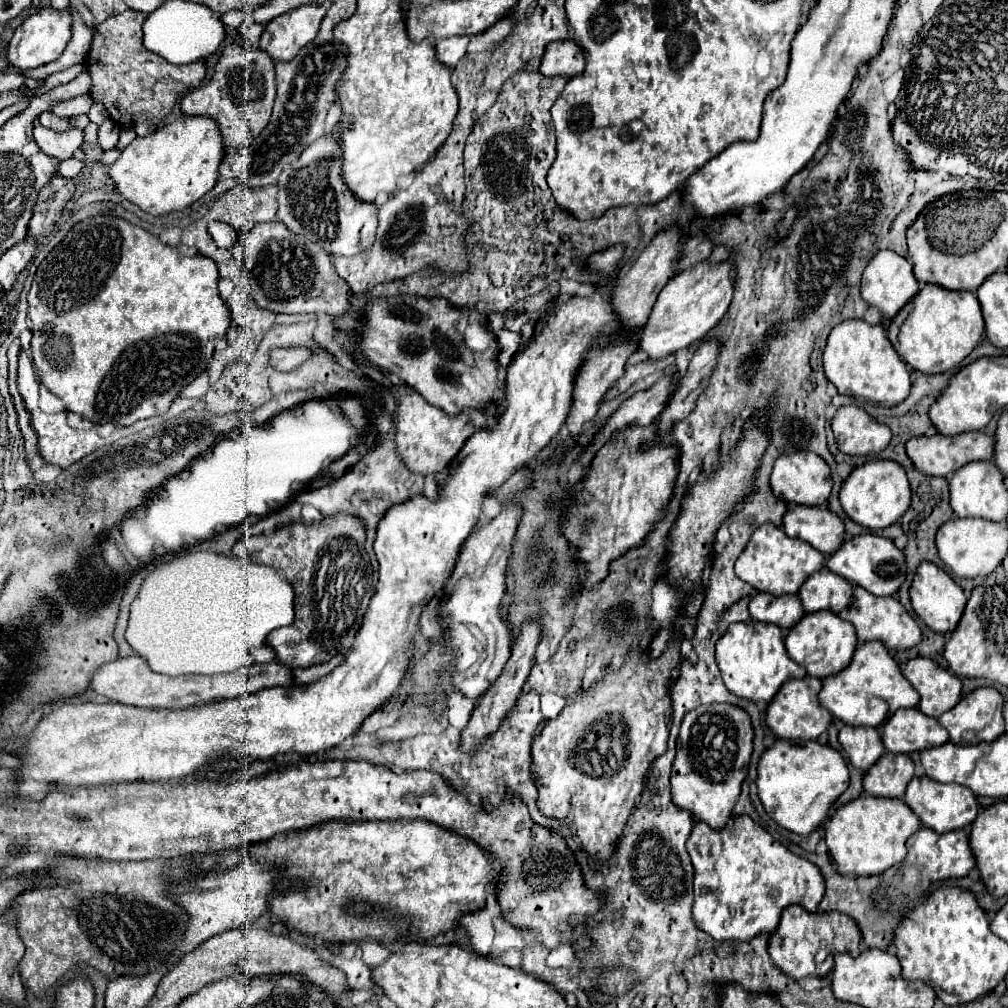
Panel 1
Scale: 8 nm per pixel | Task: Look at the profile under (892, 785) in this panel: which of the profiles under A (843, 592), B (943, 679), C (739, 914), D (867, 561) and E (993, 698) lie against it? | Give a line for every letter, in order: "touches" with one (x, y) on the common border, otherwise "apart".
A: apart
B: apart
C: apart
D: apart
E: apart

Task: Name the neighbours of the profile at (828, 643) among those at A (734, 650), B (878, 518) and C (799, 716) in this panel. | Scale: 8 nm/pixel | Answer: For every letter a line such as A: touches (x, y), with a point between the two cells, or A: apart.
A: touches (790, 657)
B: apart
C: touches (814, 676)

